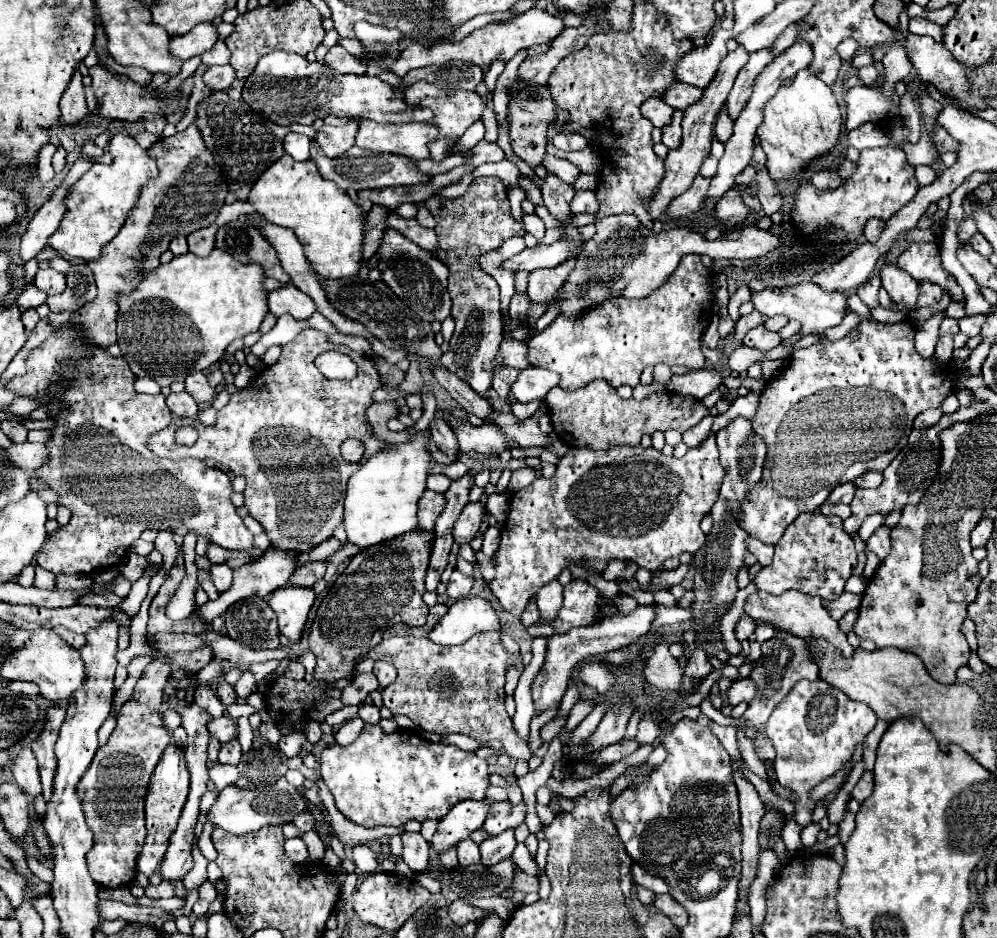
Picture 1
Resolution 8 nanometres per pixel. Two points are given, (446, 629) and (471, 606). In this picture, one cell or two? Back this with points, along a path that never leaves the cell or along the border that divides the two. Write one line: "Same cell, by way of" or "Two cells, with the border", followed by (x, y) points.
Same cell, by way of (460, 620)

